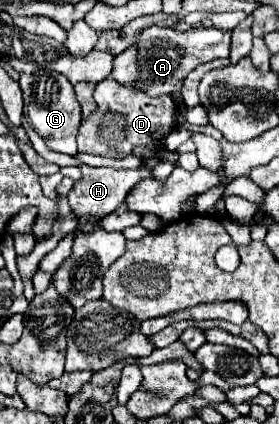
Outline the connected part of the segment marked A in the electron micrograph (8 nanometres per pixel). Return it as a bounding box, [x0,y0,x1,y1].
[138,26,230,94]

